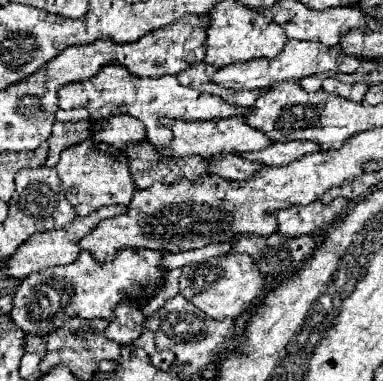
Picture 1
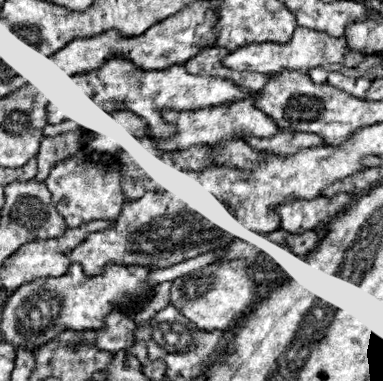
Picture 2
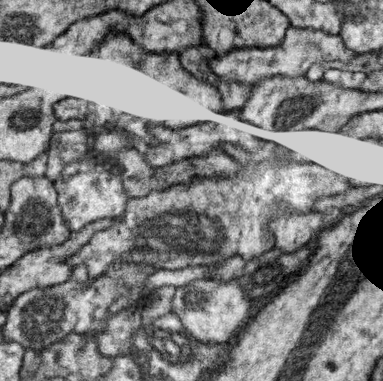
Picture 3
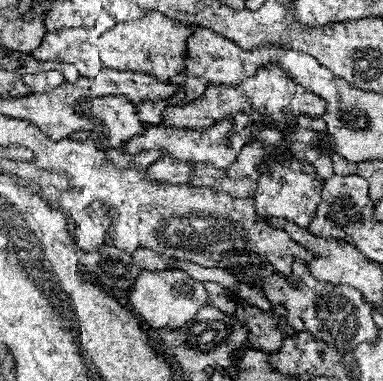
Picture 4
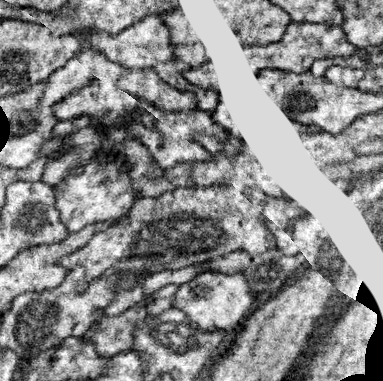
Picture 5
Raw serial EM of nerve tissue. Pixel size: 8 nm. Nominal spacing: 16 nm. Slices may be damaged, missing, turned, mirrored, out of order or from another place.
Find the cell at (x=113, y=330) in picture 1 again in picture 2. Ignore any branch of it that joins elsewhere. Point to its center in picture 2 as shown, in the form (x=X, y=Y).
(x=119, y=338)

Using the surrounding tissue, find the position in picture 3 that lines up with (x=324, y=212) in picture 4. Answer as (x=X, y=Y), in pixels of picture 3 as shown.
(x=54, y=218)

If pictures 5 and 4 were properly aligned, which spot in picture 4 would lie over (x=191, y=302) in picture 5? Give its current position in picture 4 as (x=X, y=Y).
(x=193, y=300)

